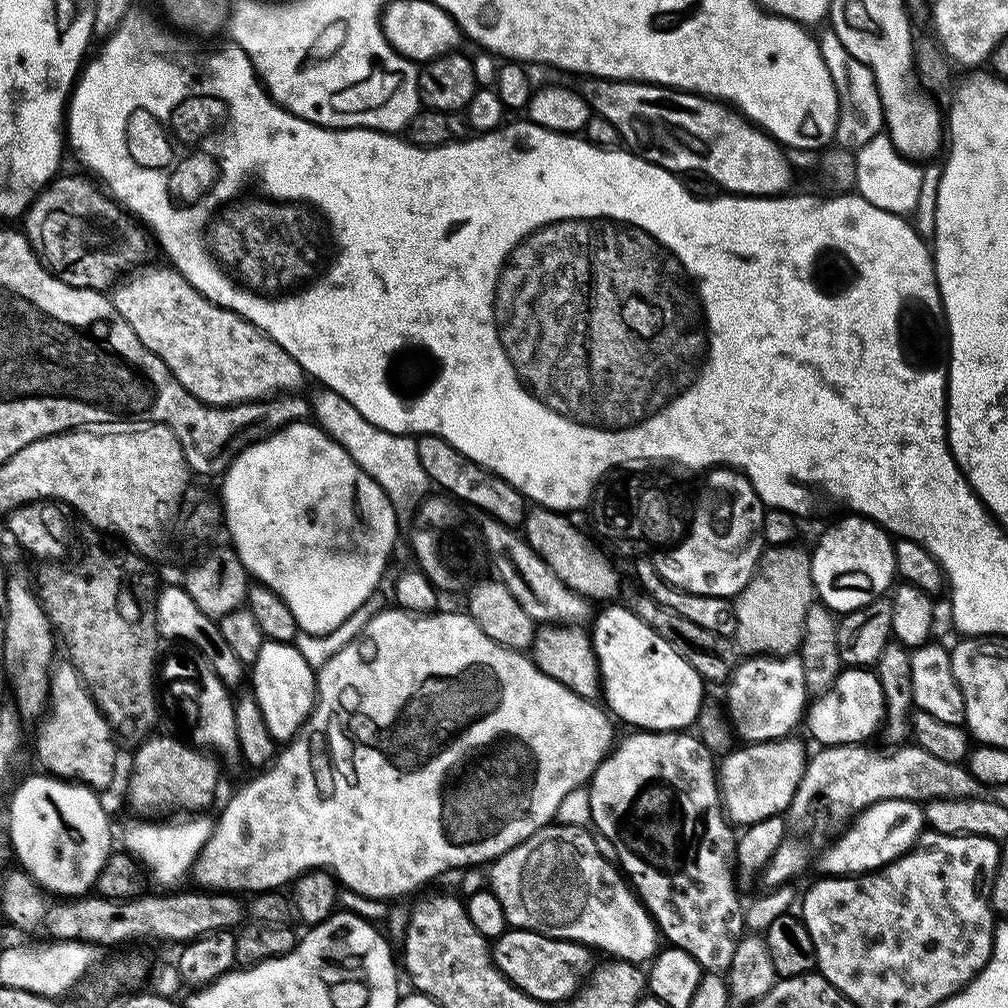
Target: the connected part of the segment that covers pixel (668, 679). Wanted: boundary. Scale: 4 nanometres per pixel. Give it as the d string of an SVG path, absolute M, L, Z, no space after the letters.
M612 606L601 607L604 609L595 613L592 626L590 624L602 700L607 711L617 721L625 720L636 730L679 732L691 729L706 704L705 679L670 642L636 616L631 607L608 607Z

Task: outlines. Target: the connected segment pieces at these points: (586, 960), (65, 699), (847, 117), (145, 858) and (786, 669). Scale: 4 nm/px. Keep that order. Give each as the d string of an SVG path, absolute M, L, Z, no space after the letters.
M509 927L508 931L491 941L490 951L494 966L515 988L546 1006L552 1006L559 1000L571 1000L594 964L593 953L585 945L550 937L532 929Z
M67 662L59 664L50 672L48 707L36 732L36 760L47 775L85 784L93 790L108 788L116 776L117 741L112 727L81 682L75 666Z
M825 30L824 33L819 33L818 43L838 98L835 143L843 149L857 150L885 131L883 106L879 100L874 74L866 65L846 52L833 31Z
M196 814L191 818L180 818L184 820L172 820L169 824L155 824L157 821L152 818L136 818L133 824L128 824L124 828L124 844L123 851L129 856L135 858L141 865L148 867L148 872L160 884L168 884L164 886L176 886L183 876L187 877L192 871L192 864L198 858L198 854L202 850L202 846L206 846L206 842L212 833L213 821L207 820L207 815Z
M799 655L747 657L737 663L727 680L726 714L735 735L743 743L768 742L789 737L803 712L808 698L805 671Z

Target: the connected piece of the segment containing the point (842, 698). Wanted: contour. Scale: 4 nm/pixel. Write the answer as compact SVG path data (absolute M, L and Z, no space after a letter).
M845 667L832 683L832 687L819 693L816 700L808 708L808 732L817 740L817 745L831 746L833 744L863 744L871 741L871 736L877 735L884 722L884 695L875 671L868 668Z

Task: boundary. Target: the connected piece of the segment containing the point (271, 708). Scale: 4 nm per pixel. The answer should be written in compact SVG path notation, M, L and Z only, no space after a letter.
M276 640L262 642L258 656L250 666L250 688L269 734L277 743L289 743L311 715L316 701L315 673L293 643L278 643Z

